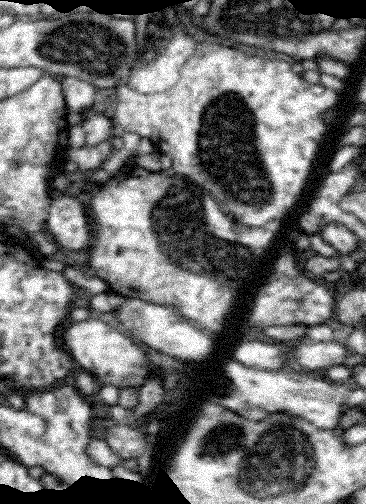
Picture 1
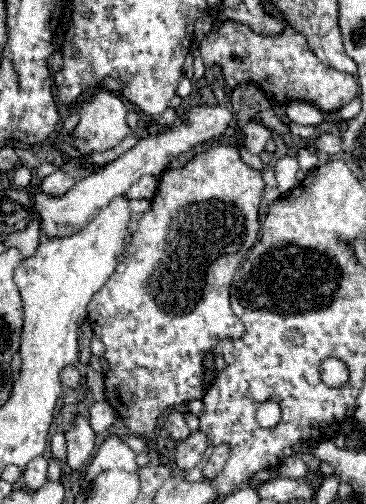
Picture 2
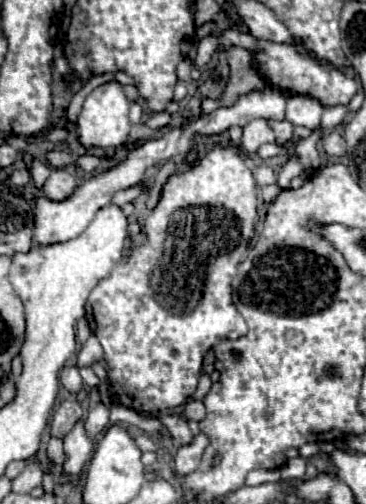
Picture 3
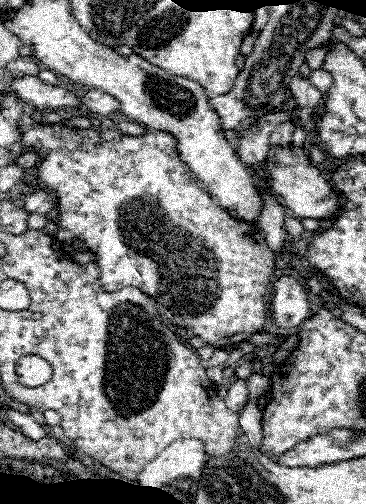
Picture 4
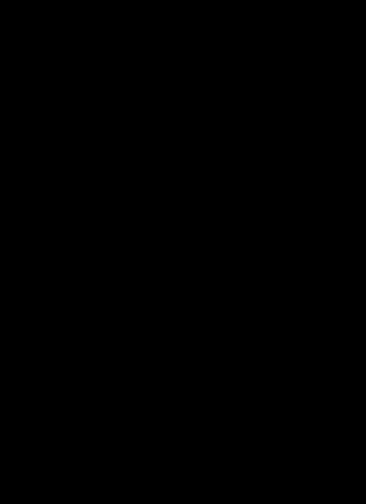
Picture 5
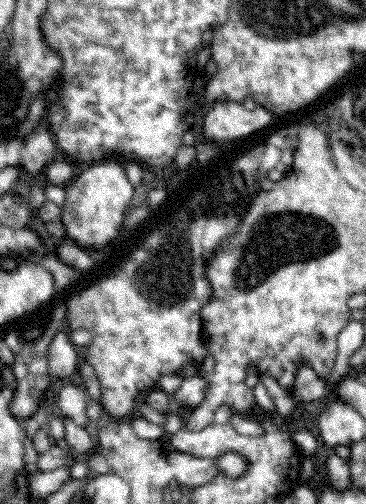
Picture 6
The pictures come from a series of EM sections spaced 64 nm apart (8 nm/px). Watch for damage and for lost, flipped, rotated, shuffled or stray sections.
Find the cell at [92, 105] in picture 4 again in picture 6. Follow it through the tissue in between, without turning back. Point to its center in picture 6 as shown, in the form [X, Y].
[62, 358]

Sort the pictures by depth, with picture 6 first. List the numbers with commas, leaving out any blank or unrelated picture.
6, 1, 4, 2, 3

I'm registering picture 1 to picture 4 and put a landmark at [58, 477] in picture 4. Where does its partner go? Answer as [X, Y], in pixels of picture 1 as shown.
[278, 19]

